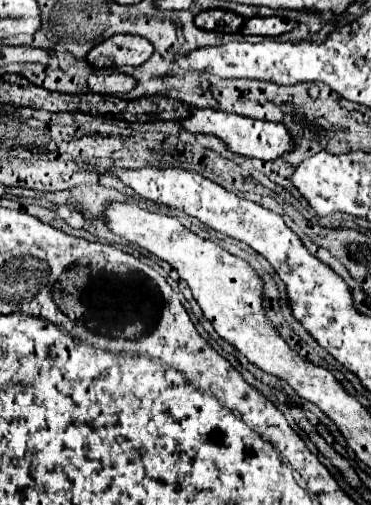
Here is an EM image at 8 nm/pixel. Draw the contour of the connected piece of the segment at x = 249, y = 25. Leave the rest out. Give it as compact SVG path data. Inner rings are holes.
M251 17L243 23L241 27L241 33L243 35L261 35L261 37L277 37L281 33L287 33L287 31L293 31L295 29L295 21L287 21L287 23L281 23L277 25L275 19L279 17Z

